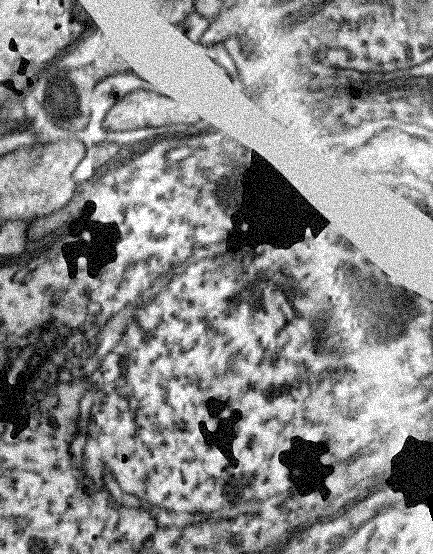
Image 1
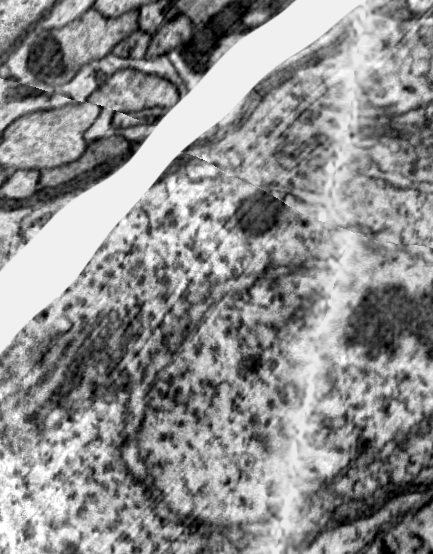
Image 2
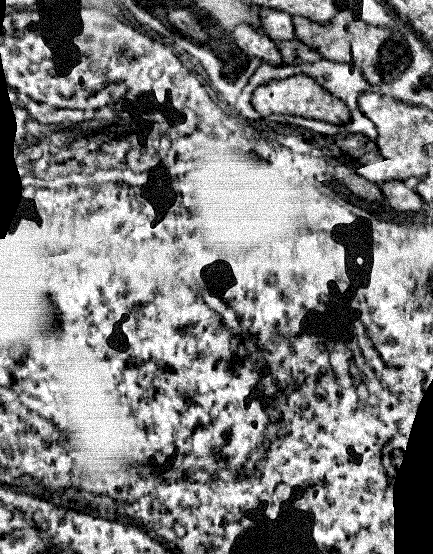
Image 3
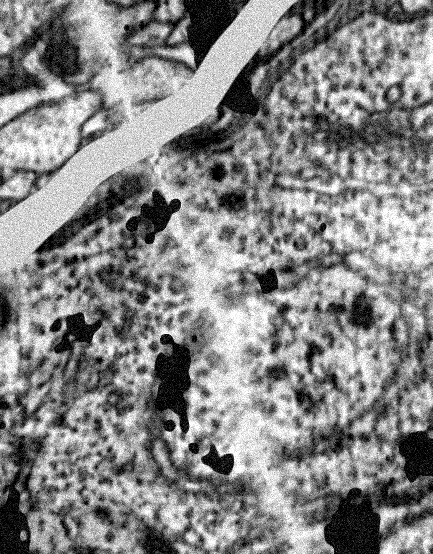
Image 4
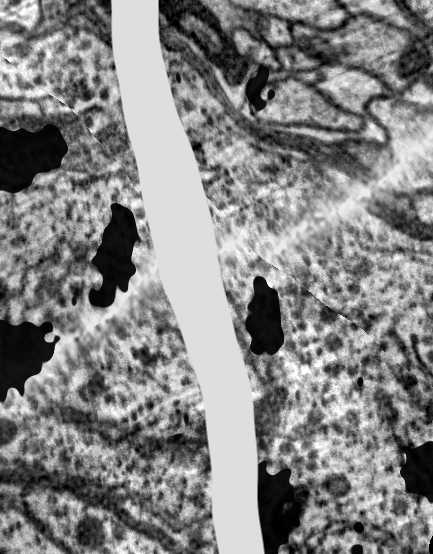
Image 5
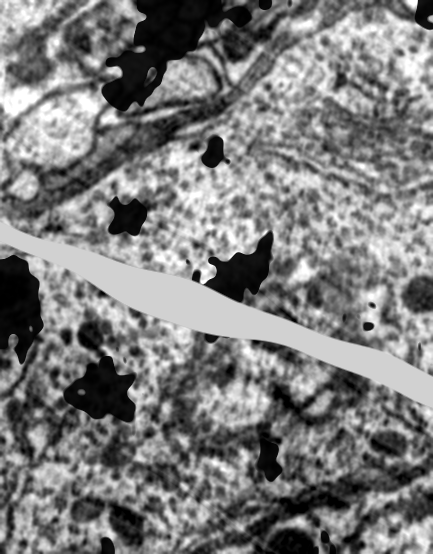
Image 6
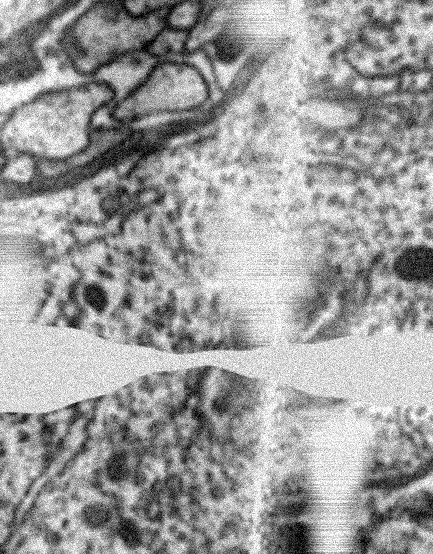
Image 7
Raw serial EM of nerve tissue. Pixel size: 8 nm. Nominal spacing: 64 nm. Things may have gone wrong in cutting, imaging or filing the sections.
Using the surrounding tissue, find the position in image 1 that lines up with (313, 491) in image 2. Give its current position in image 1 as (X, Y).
(265, 498)

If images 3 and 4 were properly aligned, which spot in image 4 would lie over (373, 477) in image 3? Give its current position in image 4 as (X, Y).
(35, 483)

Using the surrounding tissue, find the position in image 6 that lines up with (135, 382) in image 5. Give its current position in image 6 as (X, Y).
(243, 394)

